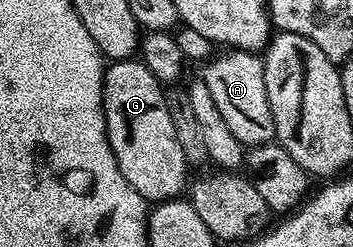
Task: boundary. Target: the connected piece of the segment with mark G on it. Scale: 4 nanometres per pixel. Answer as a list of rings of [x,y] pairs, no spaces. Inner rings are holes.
[[[138,58],[117,59],[106,64],[103,73],[103,116],[107,140],[113,149],[113,157],[117,157],[117,169],[121,169],[121,177],[125,177],[125,181],[148,201],[174,199],[185,191],[183,163],[167,148],[175,143],[175,119],[163,100],[163,91],[164,84],[153,77],[153,73],[149,73],[149,69]]]

